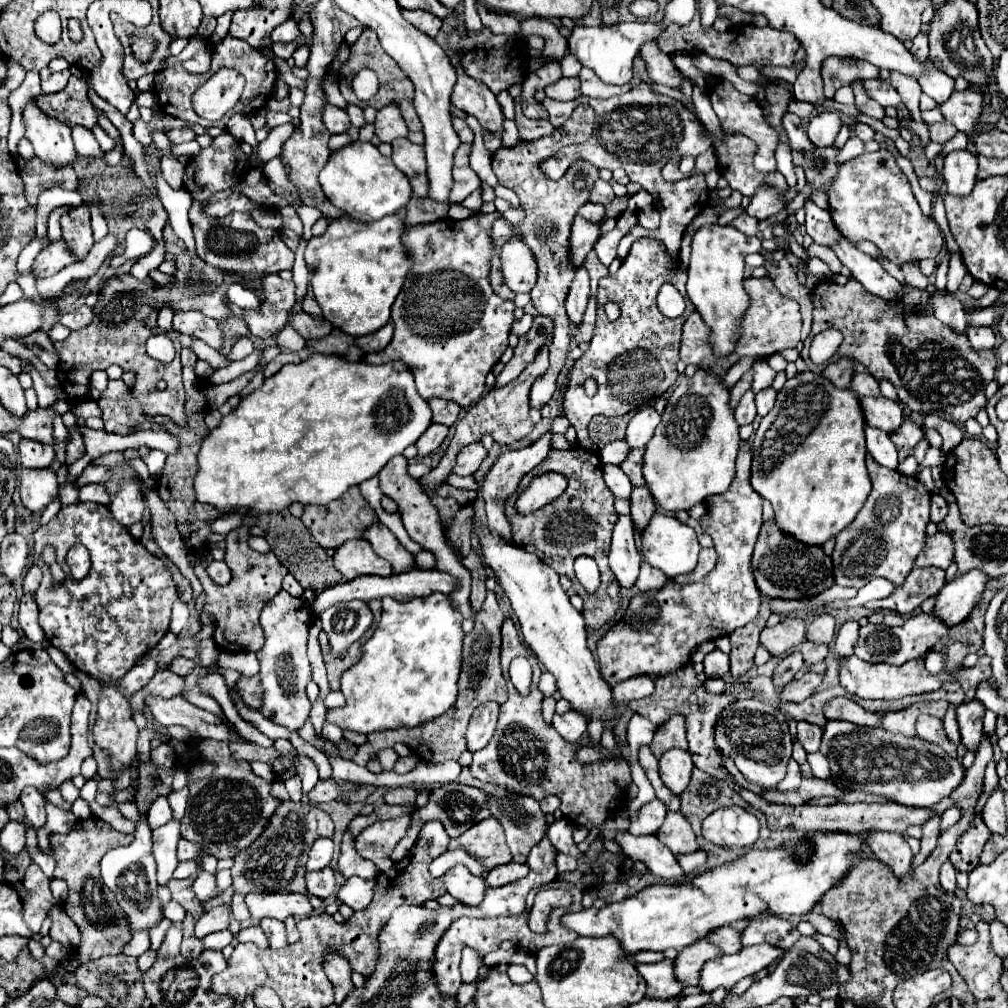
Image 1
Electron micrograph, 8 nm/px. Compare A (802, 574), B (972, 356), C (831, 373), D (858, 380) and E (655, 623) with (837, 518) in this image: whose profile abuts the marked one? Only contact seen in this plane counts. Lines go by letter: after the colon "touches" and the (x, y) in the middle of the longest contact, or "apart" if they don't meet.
A: touches (794, 537)
B: touches (814, 372)
C: touches (833, 383)
D: touches (854, 391)
E: touches (750, 473)

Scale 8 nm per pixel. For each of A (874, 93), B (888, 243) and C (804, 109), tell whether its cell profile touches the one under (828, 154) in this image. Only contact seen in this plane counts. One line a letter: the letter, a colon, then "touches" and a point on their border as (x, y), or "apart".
A: apart
B: touches (835, 178)
C: touches (796, 114)

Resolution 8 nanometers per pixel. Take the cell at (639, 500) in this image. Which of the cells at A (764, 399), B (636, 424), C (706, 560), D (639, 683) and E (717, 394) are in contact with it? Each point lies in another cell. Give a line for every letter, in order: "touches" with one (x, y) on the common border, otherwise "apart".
A: apart
B: apart
C: apart
D: apart
E: touches (651, 495)

